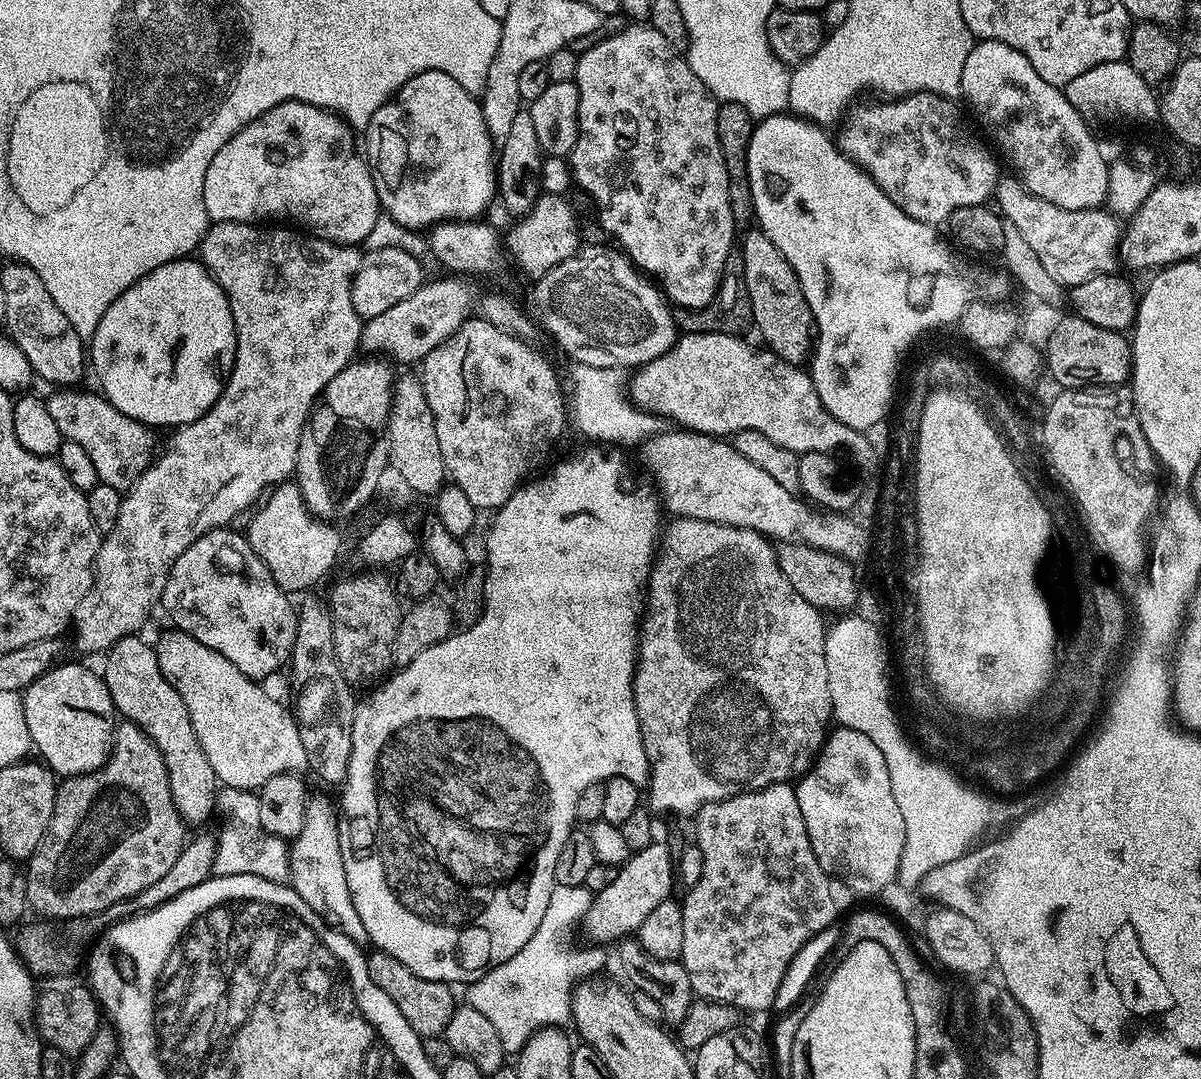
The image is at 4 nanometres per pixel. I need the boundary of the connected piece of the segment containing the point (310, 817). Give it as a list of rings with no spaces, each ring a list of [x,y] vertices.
[[[313,795],[306,808],[304,825],[298,835],[291,841],[288,849],[288,871],[290,886],[323,918],[325,925],[346,934],[350,942],[359,946],[369,943],[366,926],[362,926],[362,918],[358,918],[358,910],[354,910],[352,895],[346,886],[345,870],[340,853],[340,829],[338,827],[338,808],[324,796]]]

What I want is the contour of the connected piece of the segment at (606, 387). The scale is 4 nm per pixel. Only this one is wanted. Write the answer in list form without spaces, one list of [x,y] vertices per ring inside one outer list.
[[[576,364],[572,372],[570,388],[570,414],[576,418],[579,430],[600,444],[636,444],[651,437],[657,431],[657,417],[640,411],[625,396],[620,380],[610,368],[595,368]]]

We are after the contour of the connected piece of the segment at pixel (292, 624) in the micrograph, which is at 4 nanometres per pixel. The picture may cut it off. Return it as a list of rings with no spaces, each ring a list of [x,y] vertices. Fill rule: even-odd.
[[[228,526],[216,528],[189,546],[174,562],[159,603],[162,608],[164,604],[179,631],[190,634],[202,646],[210,646],[210,650],[234,662],[242,674],[260,682],[265,679],[263,676],[272,676],[283,664],[285,667],[289,663],[296,637],[296,608],[288,601],[291,600],[289,593],[276,585],[262,558],[254,554],[247,535],[240,533],[239,536],[232,530]]]

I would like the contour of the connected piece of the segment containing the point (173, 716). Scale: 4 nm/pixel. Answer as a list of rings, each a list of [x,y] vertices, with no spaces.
[[[133,634],[123,636],[117,644],[113,644],[106,653],[102,675],[104,684],[110,690],[110,698],[114,702],[117,713],[127,723],[136,724],[154,742],[164,759],[164,765],[168,771],[168,781],[170,782],[170,794],[174,798],[174,806],[178,814],[185,822],[185,825],[200,824],[203,820],[213,819],[216,812],[216,797],[218,795],[218,781],[198,738],[194,734],[194,726],[190,722],[190,714],[186,710],[186,702],[170,686],[170,682],[160,672],[158,660],[156,658],[155,647],[151,643],[147,644],[144,640],[139,640],[139,635]]]

